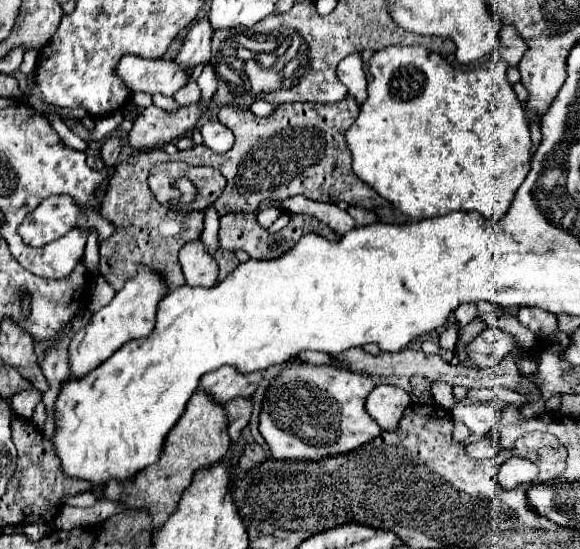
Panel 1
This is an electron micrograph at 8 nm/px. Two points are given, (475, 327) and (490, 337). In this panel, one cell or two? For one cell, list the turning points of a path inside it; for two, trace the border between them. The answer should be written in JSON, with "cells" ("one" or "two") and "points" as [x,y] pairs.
{"cells":"two","points":[[465,345],[469,344],[472,340],[474,340],[474,338],[477,338],[480,335],[480,332],[484,330],[485,326]]}

